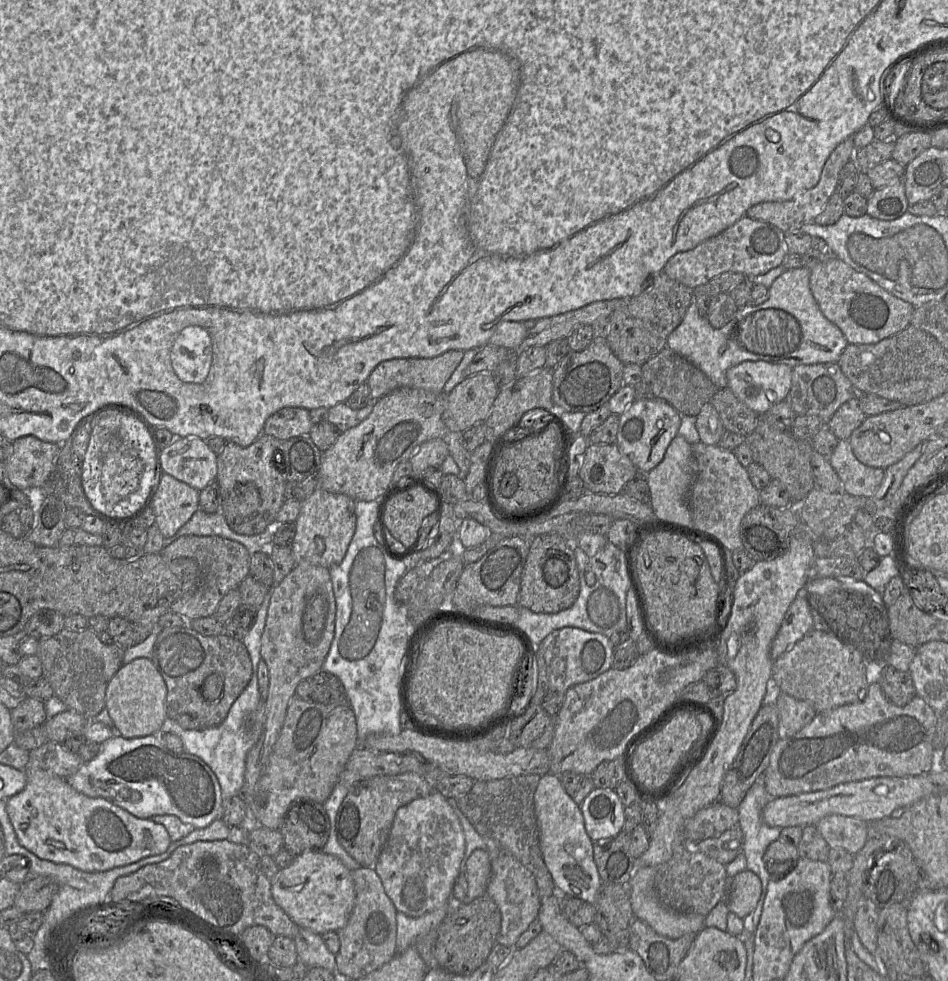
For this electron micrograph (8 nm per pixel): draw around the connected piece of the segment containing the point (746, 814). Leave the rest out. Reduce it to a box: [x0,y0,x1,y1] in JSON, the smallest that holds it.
[737,773,781,940]

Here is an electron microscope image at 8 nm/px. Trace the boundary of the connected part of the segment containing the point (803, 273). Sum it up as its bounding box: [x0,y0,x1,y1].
[667,267,848,389]

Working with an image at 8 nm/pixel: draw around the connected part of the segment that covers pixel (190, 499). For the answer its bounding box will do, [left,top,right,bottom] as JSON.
[152,474,199,539]

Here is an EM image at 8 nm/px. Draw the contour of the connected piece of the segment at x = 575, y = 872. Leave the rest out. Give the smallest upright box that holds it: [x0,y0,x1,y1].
[534,773,602,905]

